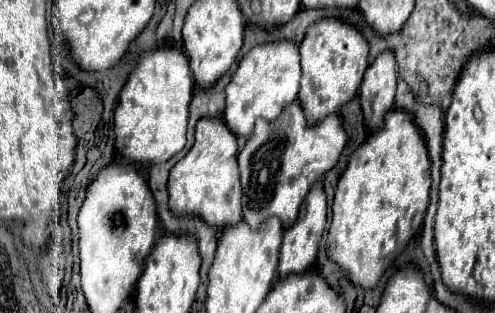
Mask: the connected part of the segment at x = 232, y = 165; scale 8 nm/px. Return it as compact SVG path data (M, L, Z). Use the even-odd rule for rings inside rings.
M199 119L195 145L169 173L169 207L175 213L197 213L215 229L243 221L241 183L237 171L237 141L223 119Z

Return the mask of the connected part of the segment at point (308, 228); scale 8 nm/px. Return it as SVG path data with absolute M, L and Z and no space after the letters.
M317 181L313 183L313 187L309 189L309 195L305 197L305 203L301 205L297 221L283 233L283 243L279 251L279 267L277 267L281 279L291 273L305 273L315 263L325 223L327 223L327 199L325 199L323 185Z

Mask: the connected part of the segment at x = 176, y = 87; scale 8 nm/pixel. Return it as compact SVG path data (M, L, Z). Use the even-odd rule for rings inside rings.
M181 47L143 51L121 89L115 109L115 149L133 163L165 163L185 147L189 101L193 95L189 57Z

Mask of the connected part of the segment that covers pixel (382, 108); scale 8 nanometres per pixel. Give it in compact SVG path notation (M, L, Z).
M385 51L365 71L361 83L361 109L369 129L379 129L385 113L393 107L397 87L397 63L395 53Z

